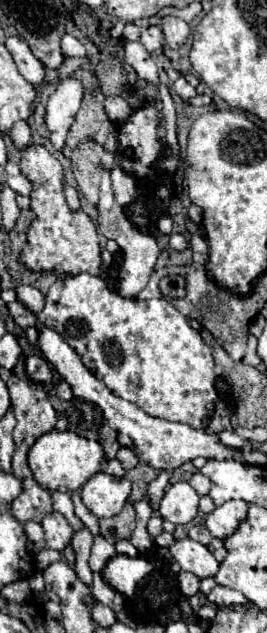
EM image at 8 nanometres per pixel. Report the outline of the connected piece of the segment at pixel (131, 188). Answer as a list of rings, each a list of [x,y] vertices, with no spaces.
[[[115,168],[115,170],[111,170],[111,180],[113,180],[115,200],[121,206],[127,206],[129,202],[135,200],[135,196],[137,196],[137,184],[135,184],[135,180],[129,174],[125,174],[121,168]]]

